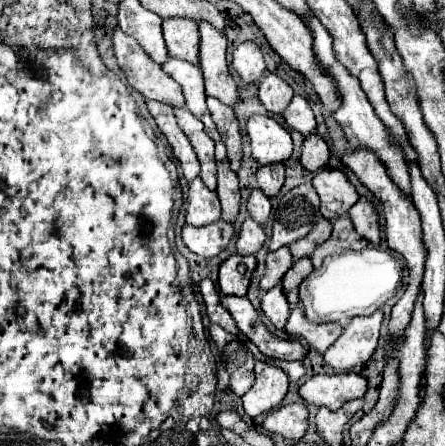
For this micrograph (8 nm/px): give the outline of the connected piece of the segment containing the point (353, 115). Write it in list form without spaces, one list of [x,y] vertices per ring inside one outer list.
[[[317,17],[309,19],[309,29],[313,35],[313,49],[315,49],[315,57],[321,63],[321,67],[325,67],[325,71],[337,81],[339,93],[341,93],[341,107],[335,111],[335,119],[339,121],[339,125],[345,131],[345,137],[349,139],[349,147],[351,149],[371,149],[381,161],[383,165],[387,165],[387,173],[391,173],[391,177],[395,177],[395,185],[399,185],[399,189],[403,189],[403,193],[407,193],[407,185],[411,185],[411,177],[407,177],[407,165],[403,165],[403,157],[399,157],[399,149],[391,149],[391,141],[387,141],[387,127],[381,123],[381,119],[375,115],[371,103],[367,101],[367,95],[363,93],[359,81],[349,75],[349,71],[339,65],[339,61],[335,59],[333,53],[333,39],[327,33],[327,29],[319,23]]]

